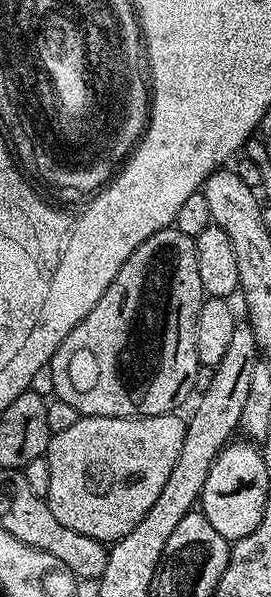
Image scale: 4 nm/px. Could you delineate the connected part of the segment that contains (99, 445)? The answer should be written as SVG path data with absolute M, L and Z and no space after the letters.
M178 412L148 417L80 416L73 427L54 434L45 454L49 463L49 491L45 498L49 511L64 527L104 543L114 543L129 535L145 519L145 511L153 507L157 495L161 495L161 487L165 487L173 463L181 455L187 421L179 416Z

